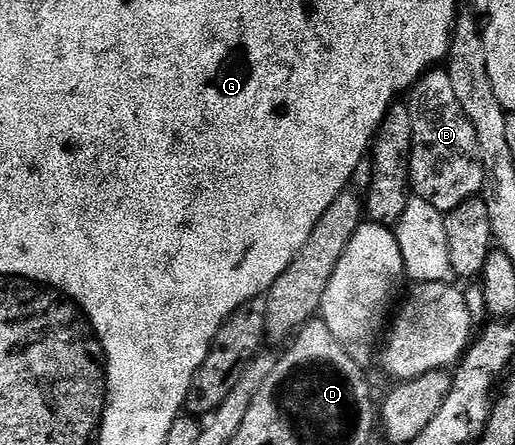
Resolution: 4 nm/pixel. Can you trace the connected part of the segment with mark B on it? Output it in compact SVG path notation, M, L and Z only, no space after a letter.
M445 69L428 71L416 84L415 91L418 92L418 105L415 105L414 147L410 163L412 192L438 211L446 213L467 199L476 198L486 186L486 167L480 141Z

